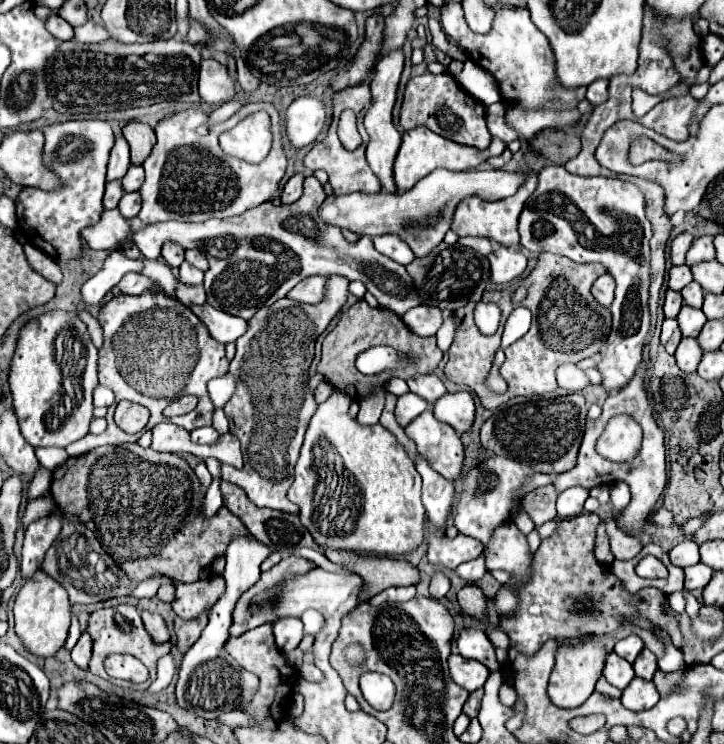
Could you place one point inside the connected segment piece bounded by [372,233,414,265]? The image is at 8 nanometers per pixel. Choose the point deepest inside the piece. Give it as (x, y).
(391, 245)

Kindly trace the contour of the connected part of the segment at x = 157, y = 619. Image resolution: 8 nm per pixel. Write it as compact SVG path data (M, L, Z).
M144 611L142 613L142 621L144 621L144 627L152 633L152 635L162 635L164 639L162 641L168 641L168 629L166 629L166 623L164 619L158 615L158 613L148 613Z

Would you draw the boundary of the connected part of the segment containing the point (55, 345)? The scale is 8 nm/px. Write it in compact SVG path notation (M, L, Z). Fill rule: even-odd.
M54 309L50 313L44 313L40 315L38 319L32 319L24 325L24 329L20 329L18 333L18 341L16 341L16 353L12 357L12 363L10 363L10 377L8 377L8 383L10 383L10 391L12 391L12 399L14 399L14 411L18 415L18 425L20 425L20 431L24 435L24 439L32 445L32 447L68 447L70 443L82 439L86 433L88 433L88 421L92 419L92 411L94 411L94 405L92 405L92 391L96 389L98 385L98 349L94 347L90 335L88 335L88 329L86 329L86 323L82 319L78 319L76 313L70 313L70 311L62 311L62 309ZM60 361L66 361L66 375L64 375L64 369L60 367Z

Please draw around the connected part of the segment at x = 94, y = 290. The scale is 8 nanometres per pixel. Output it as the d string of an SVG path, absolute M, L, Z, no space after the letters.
M112 251L106 261L104 261L104 267L84 283L84 287L81 288L82 301L88 303L88 305L100 305L102 303L102 297L130 271L134 273L140 273L144 267L142 261L132 261L128 259L124 253L120 251Z

